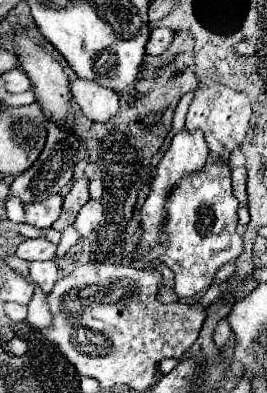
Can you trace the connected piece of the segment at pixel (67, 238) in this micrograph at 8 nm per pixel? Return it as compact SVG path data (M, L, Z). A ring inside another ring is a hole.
M69 226L69 228L61 234L61 242L59 242L59 246L57 246L57 254L55 254L55 258L57 258L57 260L63 260L65 254L77 244L77 240L79 240L77 232L73 230L73 226Z

